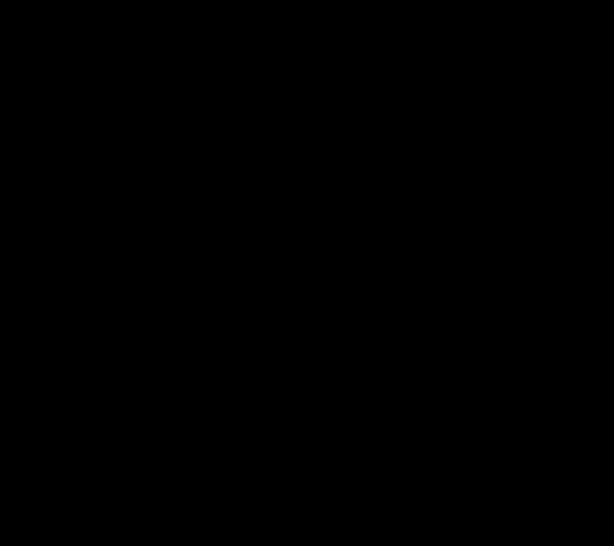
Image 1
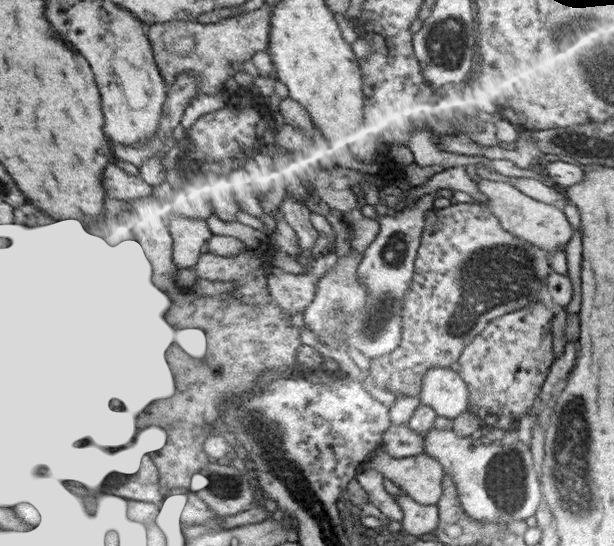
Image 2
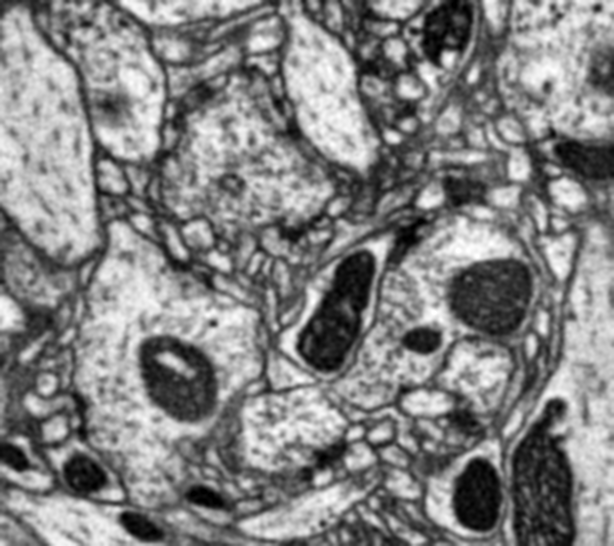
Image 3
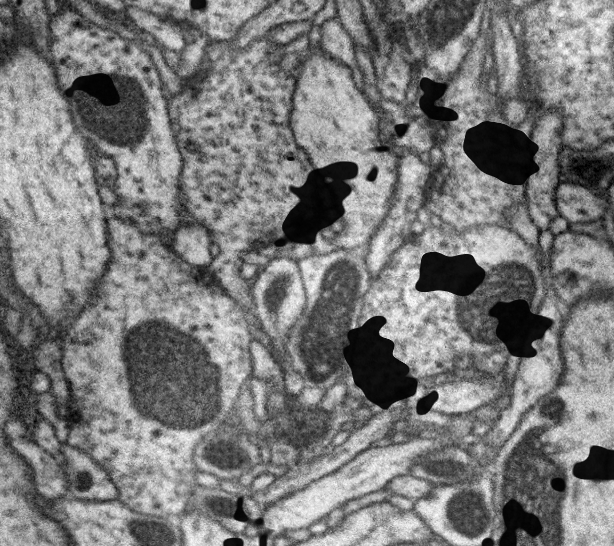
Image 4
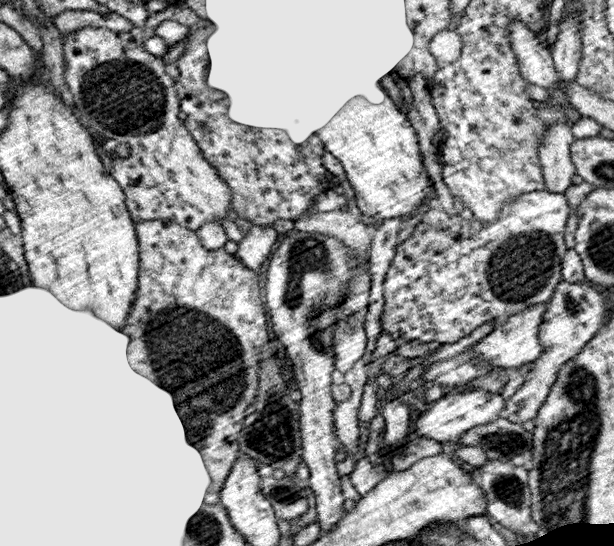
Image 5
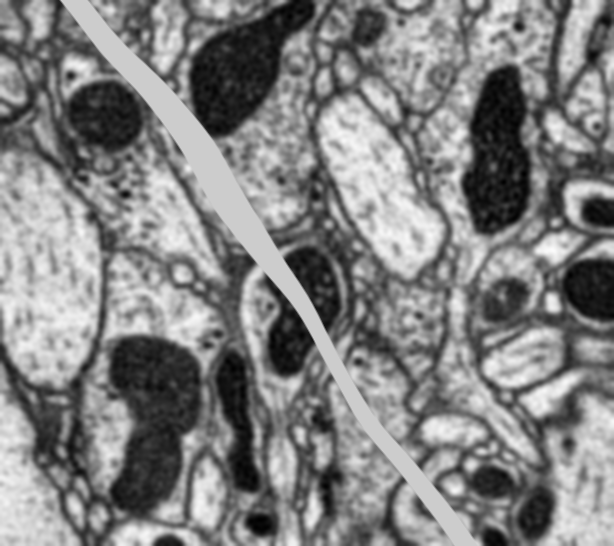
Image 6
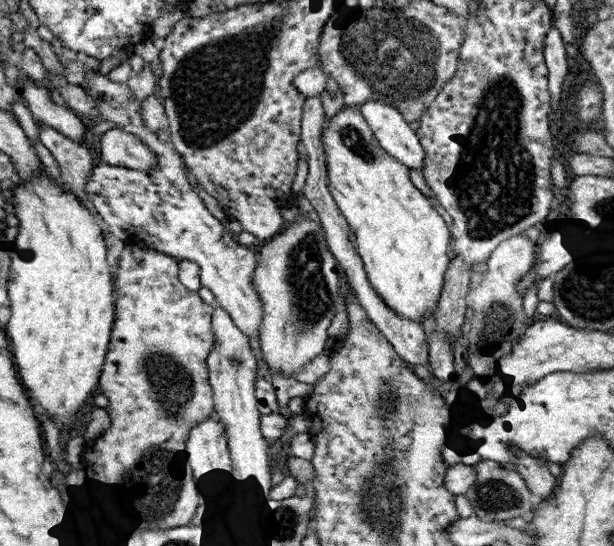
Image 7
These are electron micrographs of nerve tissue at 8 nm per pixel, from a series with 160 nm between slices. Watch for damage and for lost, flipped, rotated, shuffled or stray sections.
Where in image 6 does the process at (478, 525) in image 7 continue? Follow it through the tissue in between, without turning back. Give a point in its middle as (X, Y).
(440, 537)

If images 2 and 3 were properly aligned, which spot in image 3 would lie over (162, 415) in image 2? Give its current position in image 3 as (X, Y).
(134, 416)

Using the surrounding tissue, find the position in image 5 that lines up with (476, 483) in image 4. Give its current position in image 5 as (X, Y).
(511, 446)

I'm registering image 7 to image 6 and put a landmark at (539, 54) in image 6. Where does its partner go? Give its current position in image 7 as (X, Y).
(535, 57)

